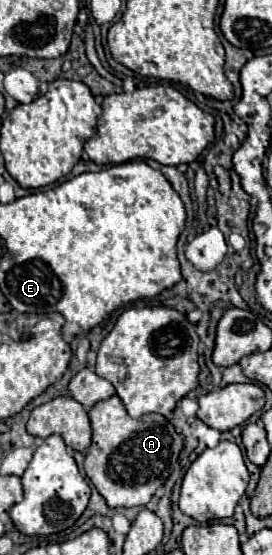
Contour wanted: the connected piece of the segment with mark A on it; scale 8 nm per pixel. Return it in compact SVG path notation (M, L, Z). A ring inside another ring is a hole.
M111 396L95 404L89 410L89 420L93 428L93 442L85 454L85 474L111 510L145 506L179 462L183 436L175 432L173 424L161 414L147 414L141 416L141 420L131 418L119 396Z

